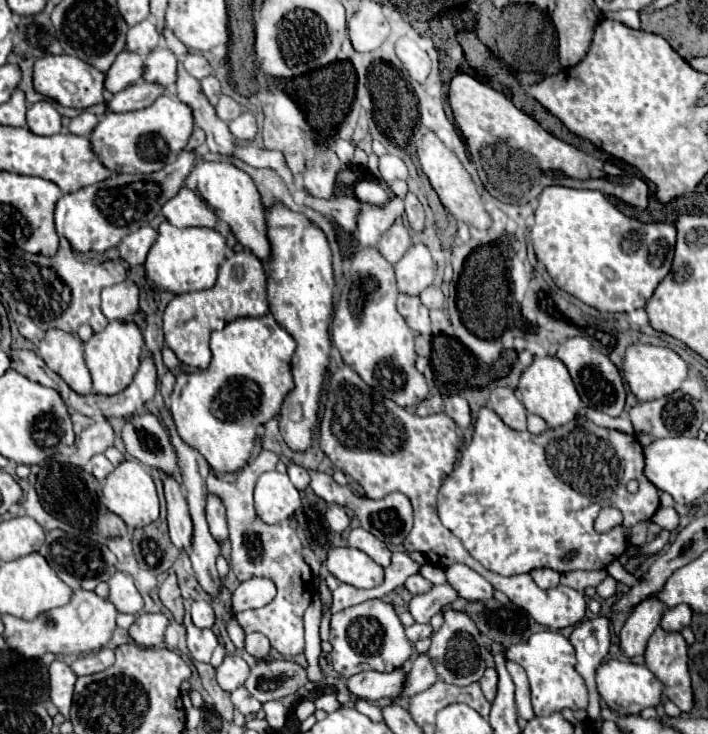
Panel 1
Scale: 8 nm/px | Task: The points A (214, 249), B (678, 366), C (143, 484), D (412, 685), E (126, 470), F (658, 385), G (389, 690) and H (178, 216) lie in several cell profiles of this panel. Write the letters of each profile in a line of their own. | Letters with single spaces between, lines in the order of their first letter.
A
B F
C E
D
G
H

